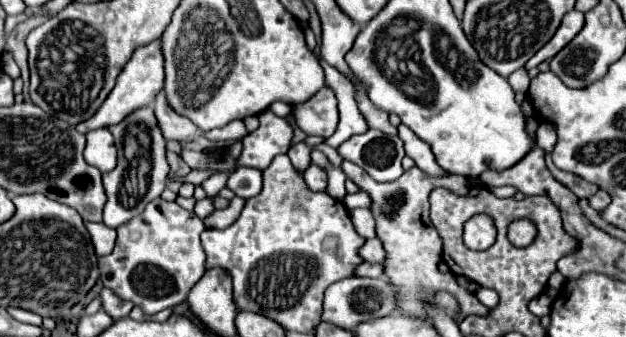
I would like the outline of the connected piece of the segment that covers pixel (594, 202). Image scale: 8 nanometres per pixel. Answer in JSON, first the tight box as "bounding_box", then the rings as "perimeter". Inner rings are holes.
{"bounding_box":[588,191,610,211],"perimeter":[[[598,191],[598,193],[596,193],[596,195],[592,195],[588,201],[590,201],[590,205],[592,205],[594,209],[602,211],[602,209],[606,209],[606,207],[608,207],[608,203],[610,203],[610,195],[608,195],[606,191]]]}

